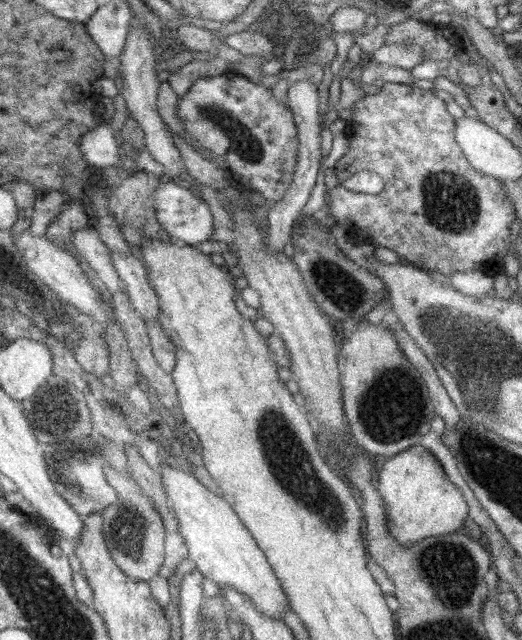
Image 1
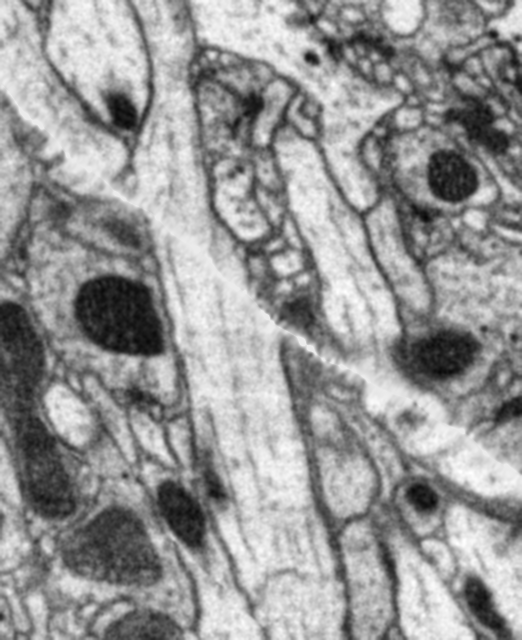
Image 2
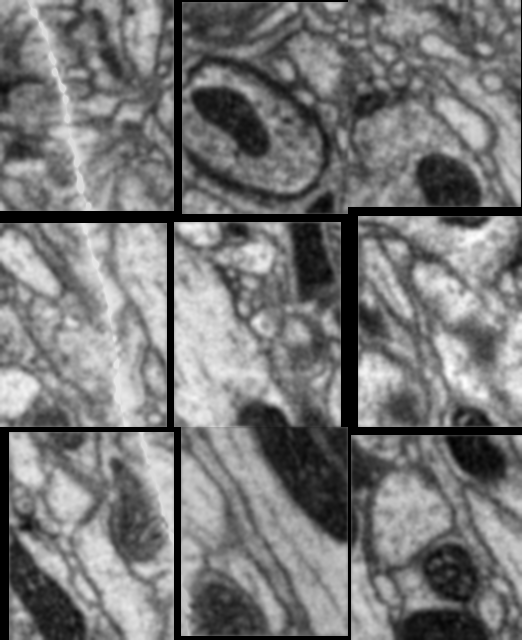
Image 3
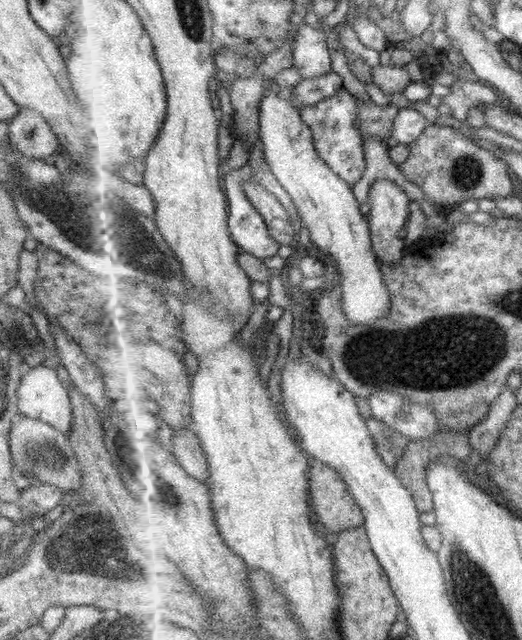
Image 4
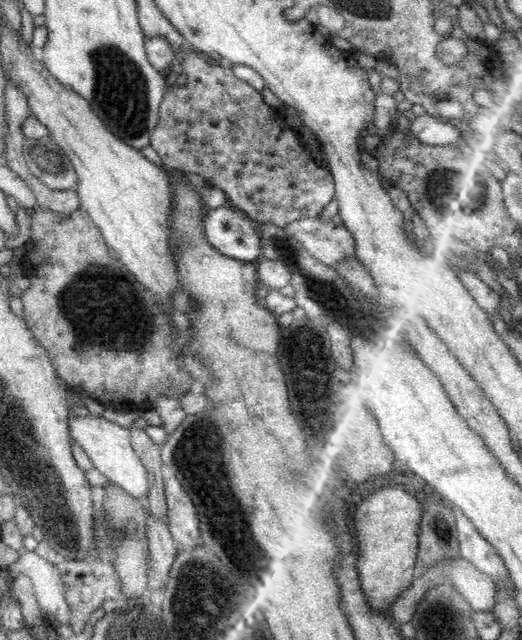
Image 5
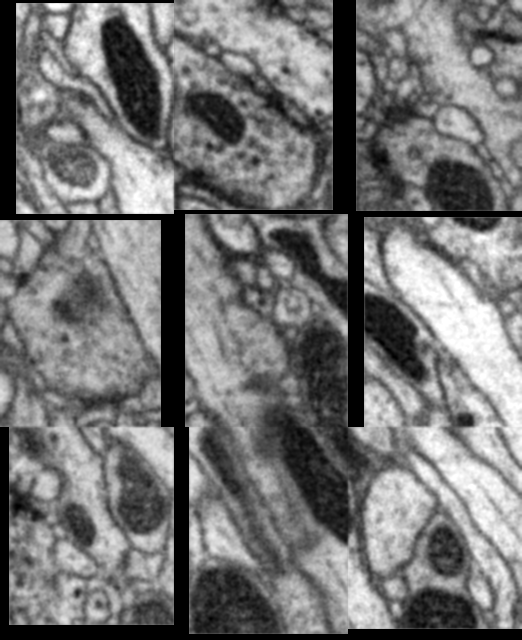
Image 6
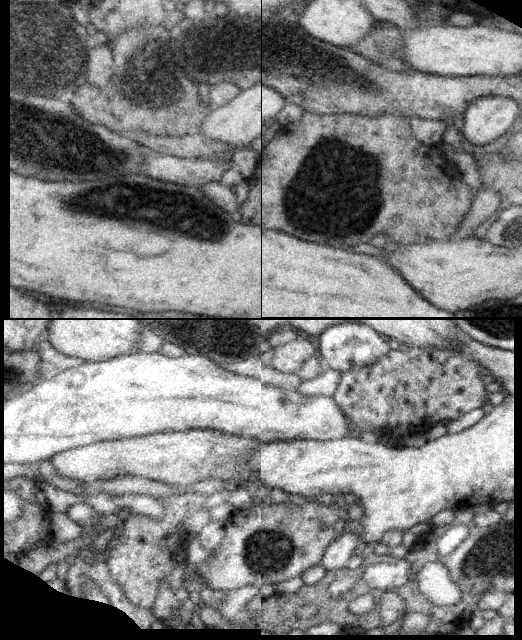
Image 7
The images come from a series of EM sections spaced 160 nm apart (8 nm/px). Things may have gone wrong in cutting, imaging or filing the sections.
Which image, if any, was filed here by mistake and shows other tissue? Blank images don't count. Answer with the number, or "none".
none

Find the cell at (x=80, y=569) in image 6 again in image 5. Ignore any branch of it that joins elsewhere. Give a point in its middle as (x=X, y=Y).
(x=44, y=577)

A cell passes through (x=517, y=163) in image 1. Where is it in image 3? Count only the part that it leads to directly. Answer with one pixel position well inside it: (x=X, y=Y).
(x=470, y=126)

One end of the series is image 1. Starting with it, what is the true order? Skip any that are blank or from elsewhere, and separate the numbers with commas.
1, 3, 6, 5, 7, 2, 4

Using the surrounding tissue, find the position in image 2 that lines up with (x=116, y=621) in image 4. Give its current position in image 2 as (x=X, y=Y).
(x=137, y=624)

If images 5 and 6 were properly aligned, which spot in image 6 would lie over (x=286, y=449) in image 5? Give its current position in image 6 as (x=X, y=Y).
(x=304, y=438)

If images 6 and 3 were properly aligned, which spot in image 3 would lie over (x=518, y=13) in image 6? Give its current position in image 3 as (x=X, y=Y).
(x=507, y=4)

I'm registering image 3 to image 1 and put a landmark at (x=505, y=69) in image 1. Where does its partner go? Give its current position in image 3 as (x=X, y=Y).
(x=502, y=57)

